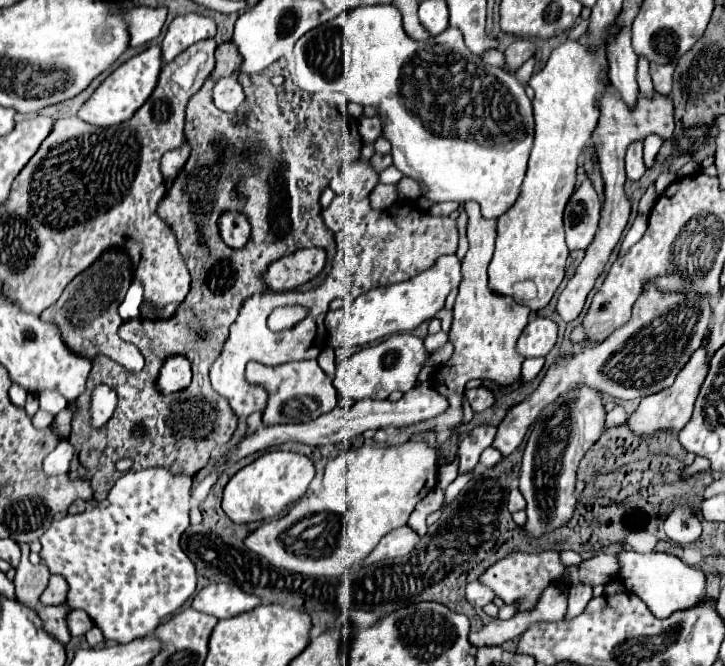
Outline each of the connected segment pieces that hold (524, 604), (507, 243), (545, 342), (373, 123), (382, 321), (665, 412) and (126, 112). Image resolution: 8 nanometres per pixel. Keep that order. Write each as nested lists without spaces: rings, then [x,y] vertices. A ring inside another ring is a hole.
[[[513,552],[507,558],[493,564],[479,580],[489,586],[505,604],[517,602],[517,612],[533,610],[539,602],[543,590],[551,586],[553,582],[561,582],[565,576],[565,566],[561,564],[561,558],[557,552],[539,552],[539,554],[525,554],[525,552]]]
[[[565,40],[553,50],[545,68],[533,74],[527,82],[535,90],[533,114],[535,114],[535,144],[529,158],[523,190],[515,206],[497,220],[495,254],[489,268],[515,268],[515,280],[531,280],[537,286],[537,296],[527,300],[533,312],[545,308],[559,288],[565,272],[567,246],[563,230],[563,210],[575,190],[575,176],[579,156],[597,126],[599,110],[597,98],[607,88],[605,76],[607,42],[599,52],[585,50],[577,40]]]
[[[533,318],[517,340],[517,352],[525,358],[547,356],[557,342],[557,324],[549,318]]]
[[[363,116],[363,118],[361,118],[359,132],[361,132],[361,136],[363,136],[365,144],[375,142],[375,140],[377,140],[377,138],[381,138],[381,134],[383,134],[383,124],[381,124],[381,118],[379,118],[379,116],[371,116],[371,118]]]
[[[453,254],[439,258],[439,262],[431,270],[425,270],[423,274],[417,274],[407,282],[369,290],[353,302],[353,306],[349,308],[349,318],[345,316],[341,324],[333,330],[331,344],[335,348],[357,348],[391,334],[409,332],[417,328],[421,322],[433,318],[445,306],[445,298],[451,292],[451,288],[457,288],[459,282],[461,282],[461,264],[459,258]]]
[[[705,344],[691,356],[691,360],[687,362],[687,366],[683,368],[683,372],[679,372],[677,380],[673,386],[657,392],[657,394],[651,394],[647,398],[641,400],[639,408],[629,416],[629,430],[635,434],[635,436],[653,436],[657,432],[671,432],[671,434],[679,434],[679,430],[683,430],[683,426],[689,422],[691,418],[691,412],[693,412],[693,404],[695,404],[695,398],[699,394],[699,388],[705,380],[705,374],[707,374],[707,368],[709,368],[709,362],[707,362],[707,352],[705,352]]]
[[[153,44],[147,50],[143,50],[141,54],[123,62],[113,74],[109,74],[105,78],[105,82],[93,92],[93,96],[83,104],[77,118],[85,120],[93,126],[113,126],[113,124],[129,120],[143,106],[143,102],[151,96],[151,92],[155,90],[161,68],[163,68],[161,46]]]

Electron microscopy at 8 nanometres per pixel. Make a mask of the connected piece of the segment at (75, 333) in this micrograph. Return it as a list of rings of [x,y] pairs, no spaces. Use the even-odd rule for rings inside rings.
[[[105,250],[99,260],[95,260],[87,270],[83,270],[79,276],[75,276],[67,288],[63,290],[61,298],[49,306],[41,316],[47,320],[53,320],[63,334],[65,344],[79,352],[81,356],[95,358],[97,354],[105,354],[125,366],[129,372],[139,372],[143,368],[143,356],[137,350],[137,346],[123,342],[117,336],[119,326],[123,324],[119,316],[119,304],[123,302],[127,288],[131,284],[133,270],[131,270],[131,260],[123,250]]]

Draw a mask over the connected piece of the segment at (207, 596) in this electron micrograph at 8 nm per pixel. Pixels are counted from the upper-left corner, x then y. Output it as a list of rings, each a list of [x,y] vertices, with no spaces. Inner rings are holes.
[[[211,584],[197,592],[193,600],[193,608],[205,614],[213,614],[219,620],[239,616],[243,612],[249,612],[257,608],[261,602],[257,596],[247,594],[235,586],[227,584]]]

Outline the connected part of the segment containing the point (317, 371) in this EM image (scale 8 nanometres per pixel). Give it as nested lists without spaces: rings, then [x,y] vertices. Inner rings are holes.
[[[299,360],[299,362],[291,362],[291,364],[273,366],[273,368],[249,362],[247,380],[253,384],[261,384],[269,392],[269,402],[263,412],[265,424],[311,422],[337,406],[335,388],[331,384],[331,378],[319,368],[317,360]],[[307,398],[309,398],[309,406],[307,406]]]

